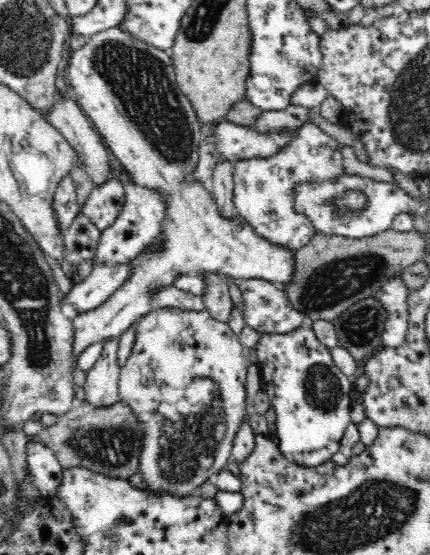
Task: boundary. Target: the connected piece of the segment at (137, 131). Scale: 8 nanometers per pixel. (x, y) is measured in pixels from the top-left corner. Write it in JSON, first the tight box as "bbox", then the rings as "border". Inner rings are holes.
{"bbox":[66,27,295,364],"border":[[[111,27],[94,34],[72,54],[66,76],[72,98],[93,123],[95,131],[99,133],[101,141],[117,164],[121,176],[131,184],[160,194],[166,205],[166,214],[159,230],[160,236],[130,264],[129,278],[126,278],[98,308],[72,319],[73,364],[76,364],[76,358],[88,346],[117,338],[152,311],[155,307],[154,294],[160,288],[174,286],[179,275],[197,273],[205,276],[211,273],[223,278],[227,276],[243,280],[261,279],[283,290],[292,283],[295,251],[273,245],[257,235],[255,229],[239,213],[229,219],[223,217],[221,208],[215,203],[213,192],[195,177],[195,169],[200,159],[199,147],[203,140],[202,124],[191,101],[179,88],[172,58],[169,58],[164,50],[147,45],[119,27]]]}

